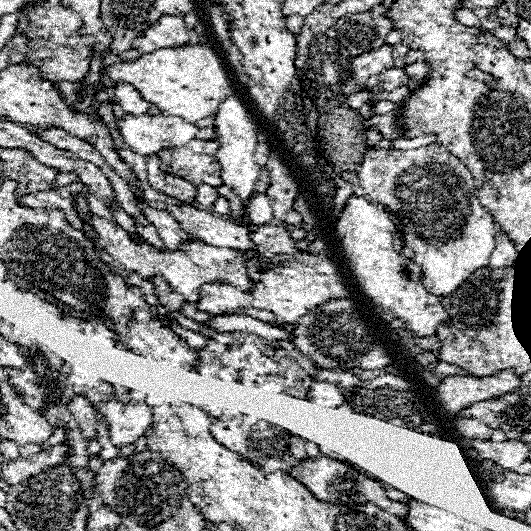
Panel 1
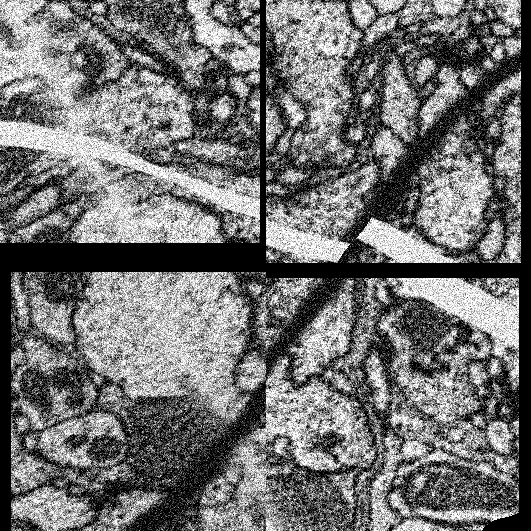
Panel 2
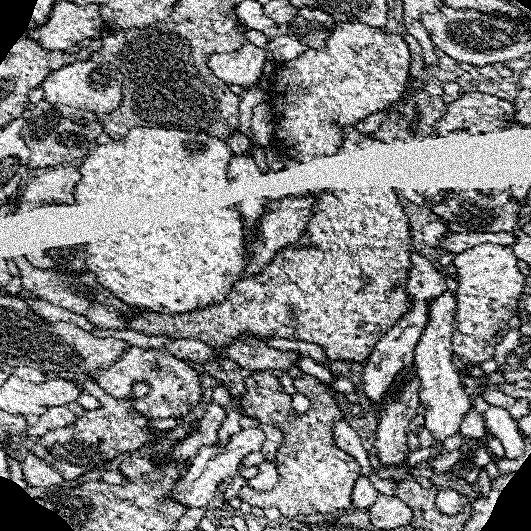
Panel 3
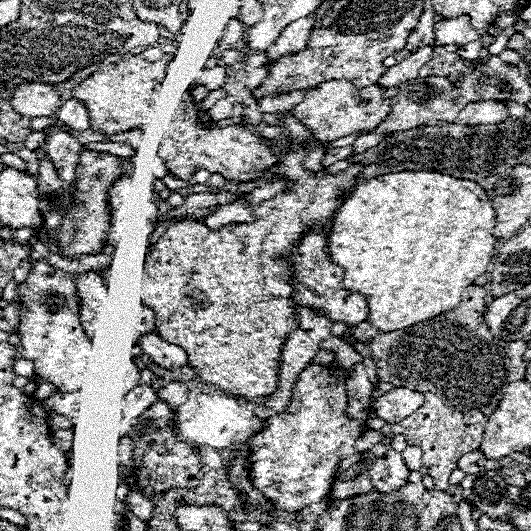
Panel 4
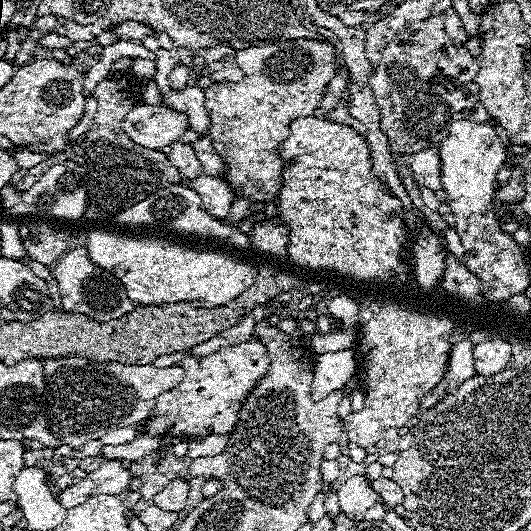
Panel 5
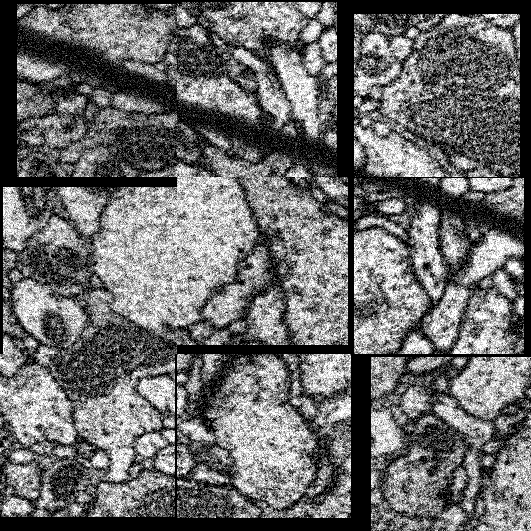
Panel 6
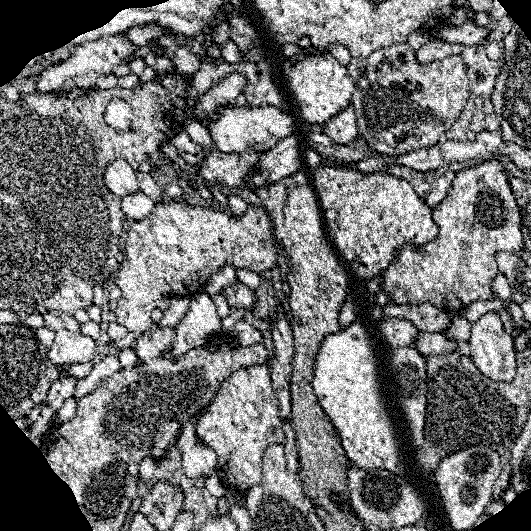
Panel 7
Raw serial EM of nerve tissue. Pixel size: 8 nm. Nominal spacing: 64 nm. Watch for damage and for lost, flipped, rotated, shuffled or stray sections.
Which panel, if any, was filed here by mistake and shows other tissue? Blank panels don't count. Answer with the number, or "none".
1

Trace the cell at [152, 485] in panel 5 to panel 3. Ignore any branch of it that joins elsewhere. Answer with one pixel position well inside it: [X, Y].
[58, 416]

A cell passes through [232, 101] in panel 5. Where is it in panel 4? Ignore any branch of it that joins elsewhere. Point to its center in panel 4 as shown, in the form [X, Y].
[296, 463]

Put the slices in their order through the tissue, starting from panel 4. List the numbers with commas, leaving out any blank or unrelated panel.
4, 6, 3, 2, 7, 5

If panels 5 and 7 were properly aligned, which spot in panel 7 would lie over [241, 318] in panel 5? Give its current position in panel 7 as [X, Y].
[294, 375]

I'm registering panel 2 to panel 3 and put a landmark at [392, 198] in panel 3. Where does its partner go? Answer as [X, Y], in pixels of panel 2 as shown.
[346, 334]

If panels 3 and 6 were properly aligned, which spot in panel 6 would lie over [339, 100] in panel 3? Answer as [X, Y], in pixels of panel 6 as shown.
[267, 414]

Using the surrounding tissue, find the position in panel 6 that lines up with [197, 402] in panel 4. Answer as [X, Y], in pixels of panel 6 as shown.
[394, 416]

